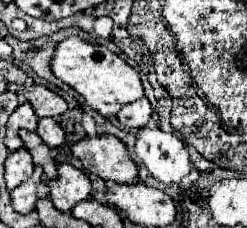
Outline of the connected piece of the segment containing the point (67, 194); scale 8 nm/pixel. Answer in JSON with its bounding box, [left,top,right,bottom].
[48,164,90,212]

